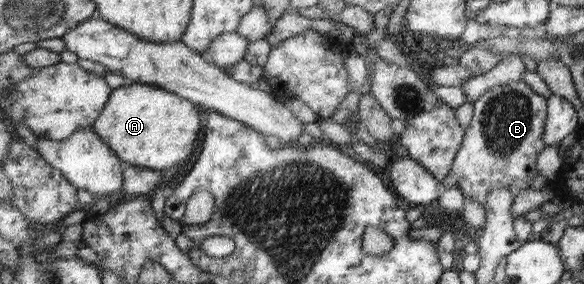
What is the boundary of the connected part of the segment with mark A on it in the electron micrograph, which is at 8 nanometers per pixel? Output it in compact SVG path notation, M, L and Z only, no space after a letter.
M126 83L113 90L93 128L124 163L162 171L178 166L194 153L194 143L202 131L198 105L173 91L150 84Z

